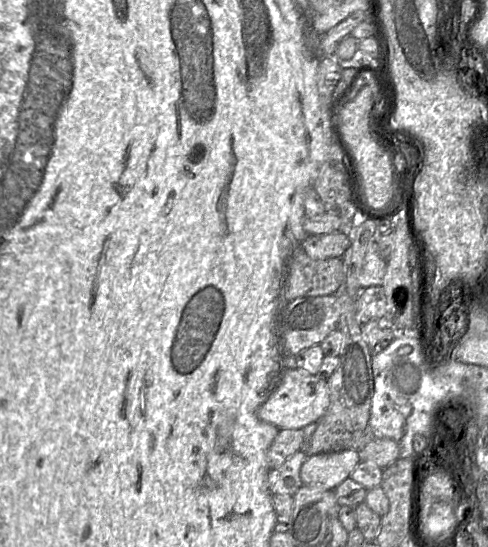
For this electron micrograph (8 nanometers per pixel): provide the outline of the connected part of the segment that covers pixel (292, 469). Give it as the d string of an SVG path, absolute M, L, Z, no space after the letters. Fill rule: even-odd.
M301 450L290 456L281 466L270 469L268 485L272 494L294 496L303 486L300 469L308 457Z

